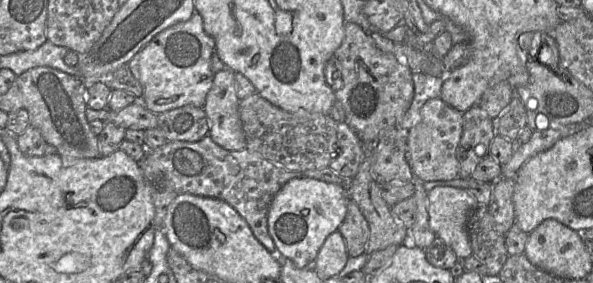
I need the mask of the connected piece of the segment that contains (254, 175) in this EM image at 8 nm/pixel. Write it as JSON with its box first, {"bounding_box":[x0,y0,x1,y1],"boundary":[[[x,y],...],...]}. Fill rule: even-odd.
{"bounding_box":[144,135,303,255],"boundary":[[[207,135],[196,142],[168,141],[154,150],[147,150],[144,159],[156,162],[169,176],[176,193],[217,198],[231,205],[248,223],[256,239],[273,255],[281,254],[268,231],[271,202],[285,183],[303,177],[303,172],[289,171],[248,149],[228,151]]]}

